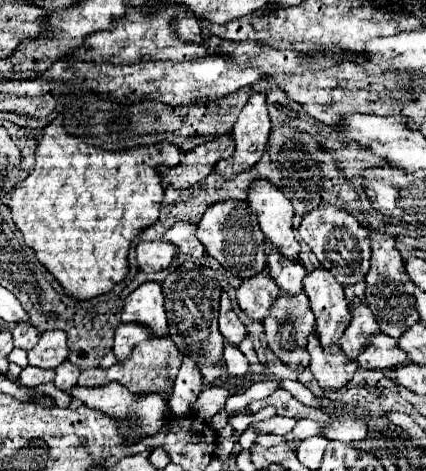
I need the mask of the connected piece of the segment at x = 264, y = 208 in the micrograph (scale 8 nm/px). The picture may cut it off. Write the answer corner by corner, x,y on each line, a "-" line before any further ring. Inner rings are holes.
255,179
247,191
247,203
255,211
265,237
285,257
297,259
299,243
293,235
293,207
281,189
267,179

